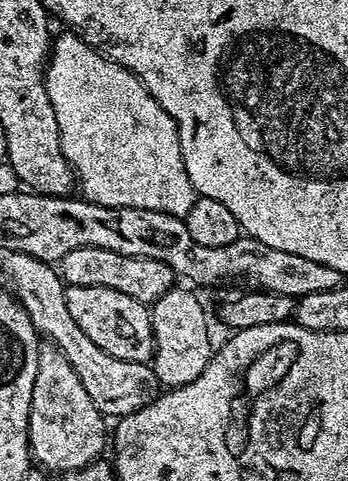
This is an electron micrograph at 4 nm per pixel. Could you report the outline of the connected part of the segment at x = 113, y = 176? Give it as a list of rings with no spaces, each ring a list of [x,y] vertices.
[[[64,30],[64,33],[57,40],[55,37],[51,41],[50,55],[44,73],[44,85],[50,94],[50,106],[54,106],[54,118],[58,118],[62,154],[68,159],[68,164],[72,167],[75,179],[78,181],[78,192],[80,188],[79,195],[83,199],[89,200],[91,204],[106,206],[107,208],[145,208],[181,218],[187,216],[197,194],[192,189],[192,183],[186,174],[186,166],[182,162],[178,126],[174,122],[174,118],[170,118],[170,114],[166,114],[166,110],[162,110],[162,106],[156,101],[154,94],[150,94],[150,90],[146,90],[144,83],[134,73],[126,70],[126,66],[114,62],[108,56],[103,56],[97,48],[90,47],[81,36],[76,35],[75,31]]]

